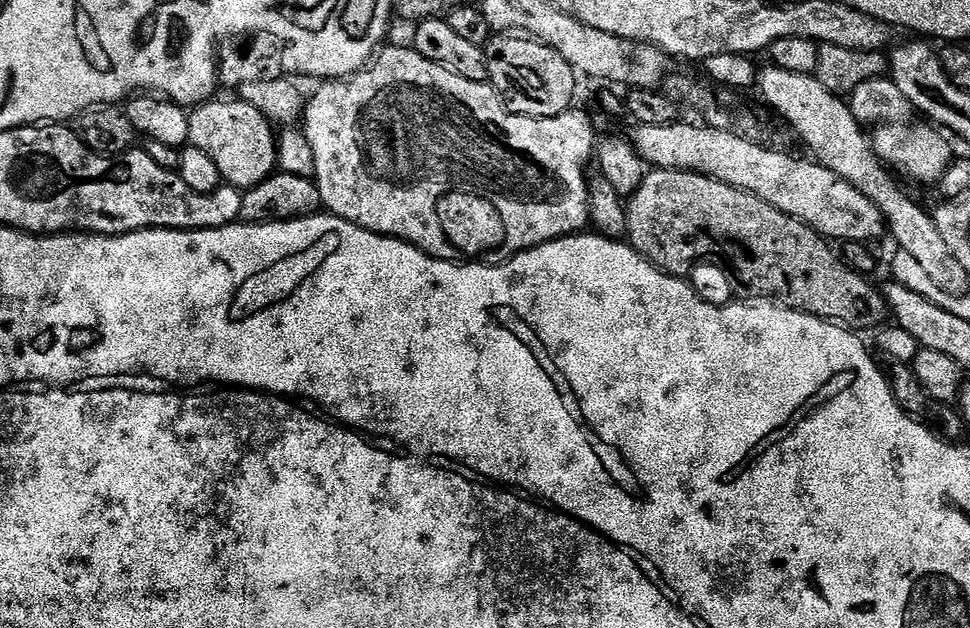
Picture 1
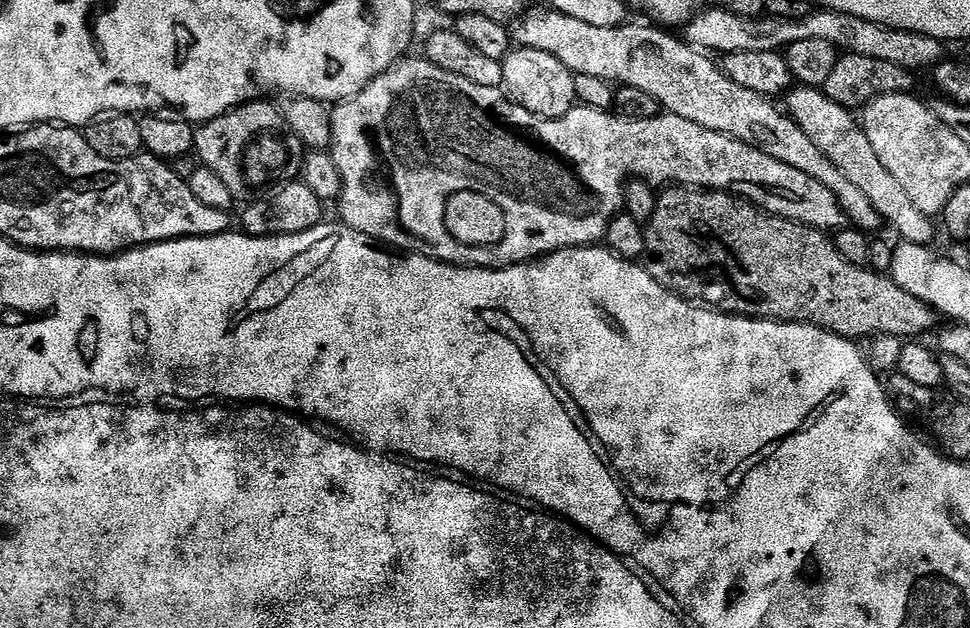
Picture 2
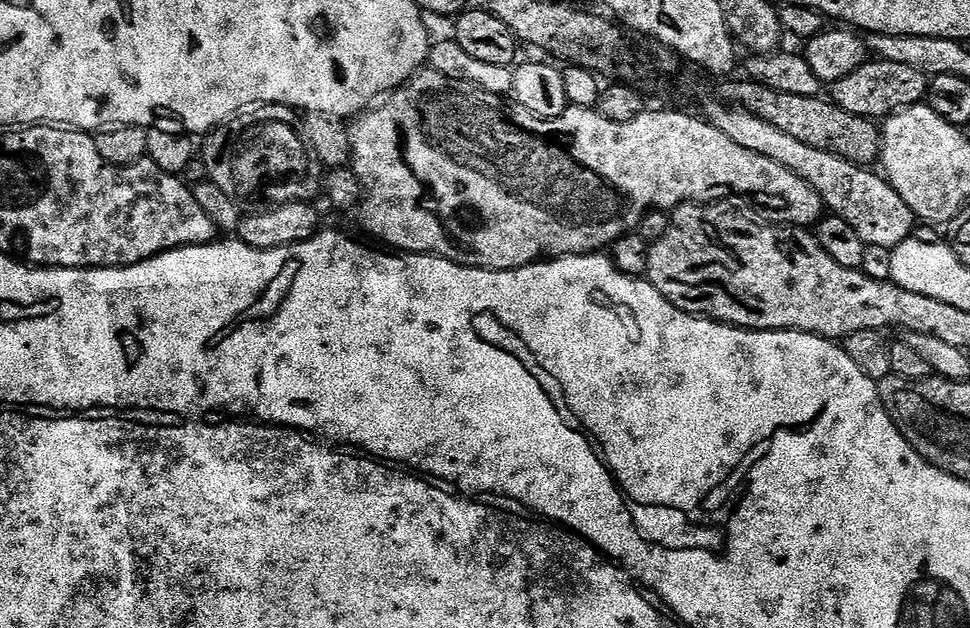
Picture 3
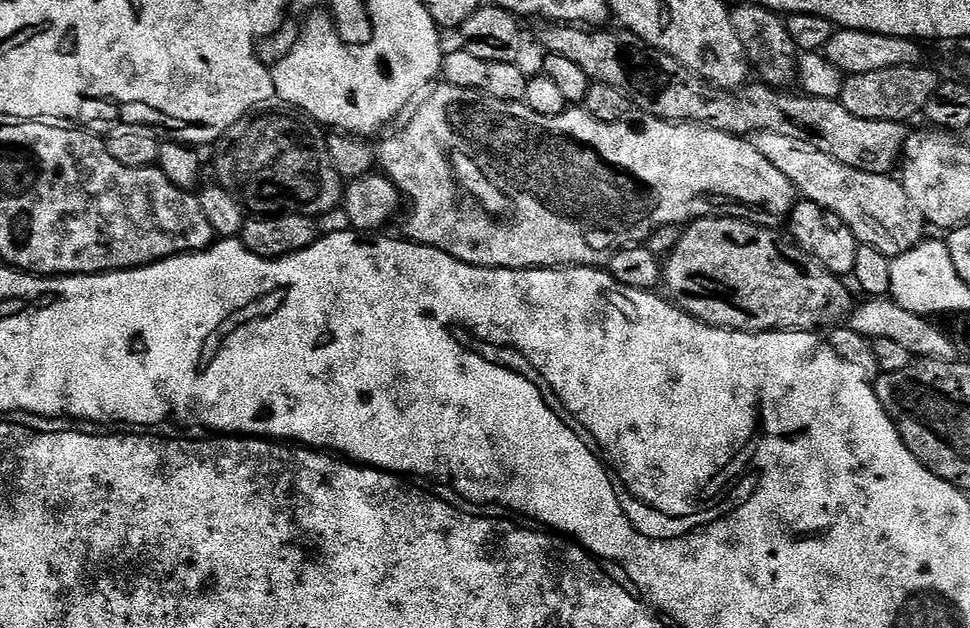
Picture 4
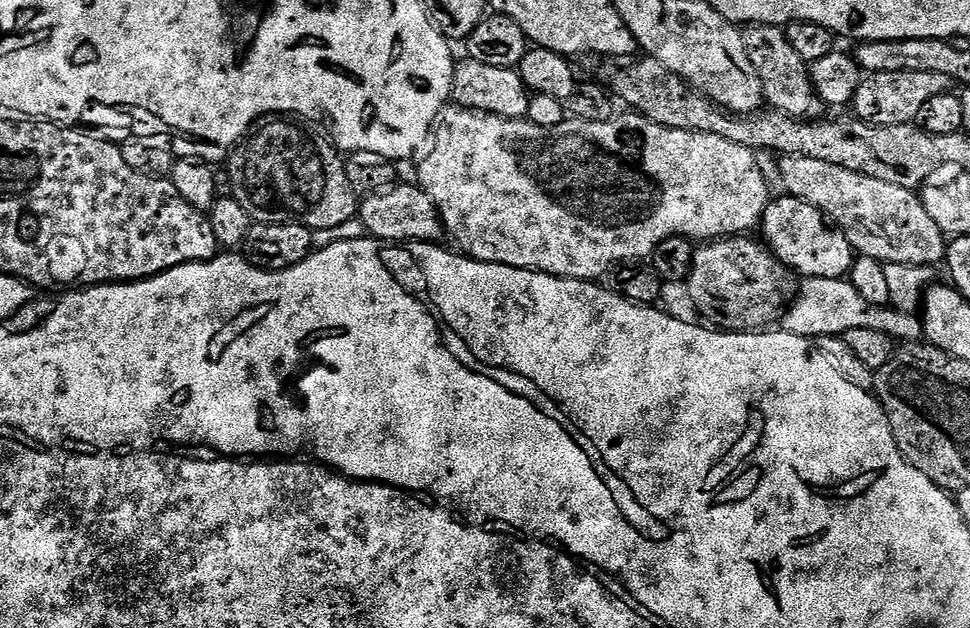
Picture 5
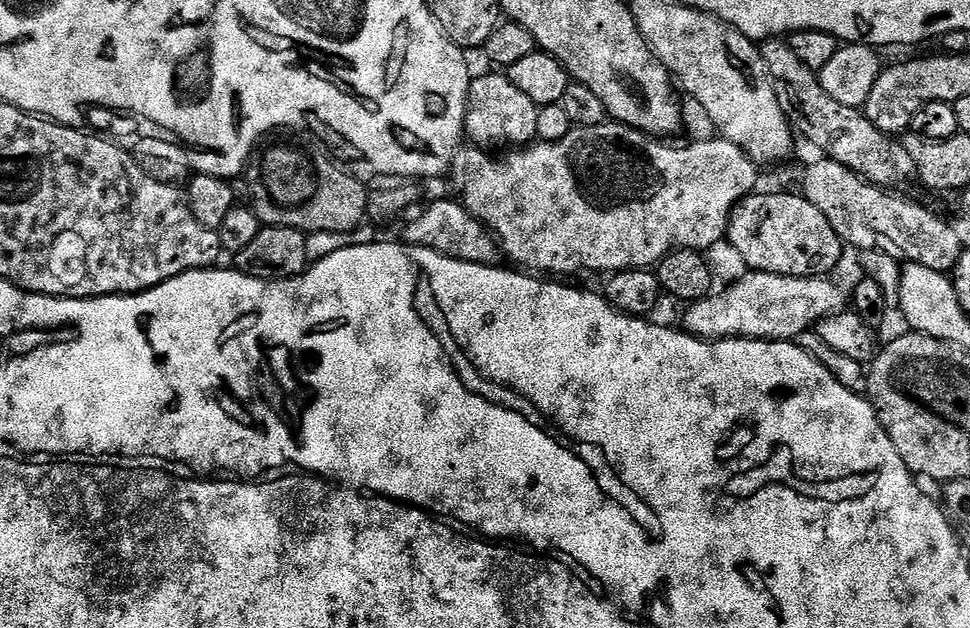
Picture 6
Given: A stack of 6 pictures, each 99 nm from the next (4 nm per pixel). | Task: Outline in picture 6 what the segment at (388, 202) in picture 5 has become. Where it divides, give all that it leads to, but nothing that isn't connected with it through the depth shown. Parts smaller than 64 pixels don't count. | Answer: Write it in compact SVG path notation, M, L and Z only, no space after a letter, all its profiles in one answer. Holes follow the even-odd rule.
M459 199L436 200L433 204L426 205L421 212L418 211L413 211L403 221L403 243L413 244L416 248L429 248L443 256L465 260L471 264L496 266L501 263L502 253L496 237L488 231L488 227L482 221L465 210Z

